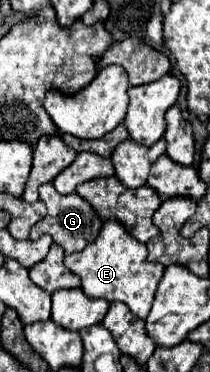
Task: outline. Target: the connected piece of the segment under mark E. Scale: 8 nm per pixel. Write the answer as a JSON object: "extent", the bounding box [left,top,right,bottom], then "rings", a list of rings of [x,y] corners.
{"extent":[64,219,164,319],"rings":[[[116,219],[104,221],[96,241],[86,245],[80,253],[66,255],[64,265],[82,279],[82,291],[88,297],[102,297],[110,303],[122,301],[140,319],[146,319],[156,287],[164,273],[164,267],[160,263],[148,261],[146,245],[136,241]]]}

